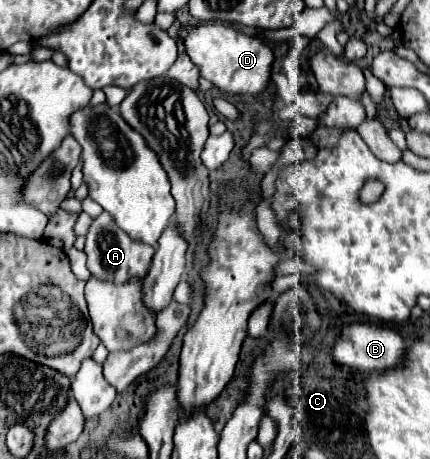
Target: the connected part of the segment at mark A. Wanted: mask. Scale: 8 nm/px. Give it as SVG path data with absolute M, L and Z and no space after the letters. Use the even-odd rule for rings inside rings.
M102 212L90 226L84 252L88 254L88 270L94 278L100 278L104 282L128 282L132 278L144 278L148 274L154 248L140 242L132 242L130 236L114 224L112 216Z

